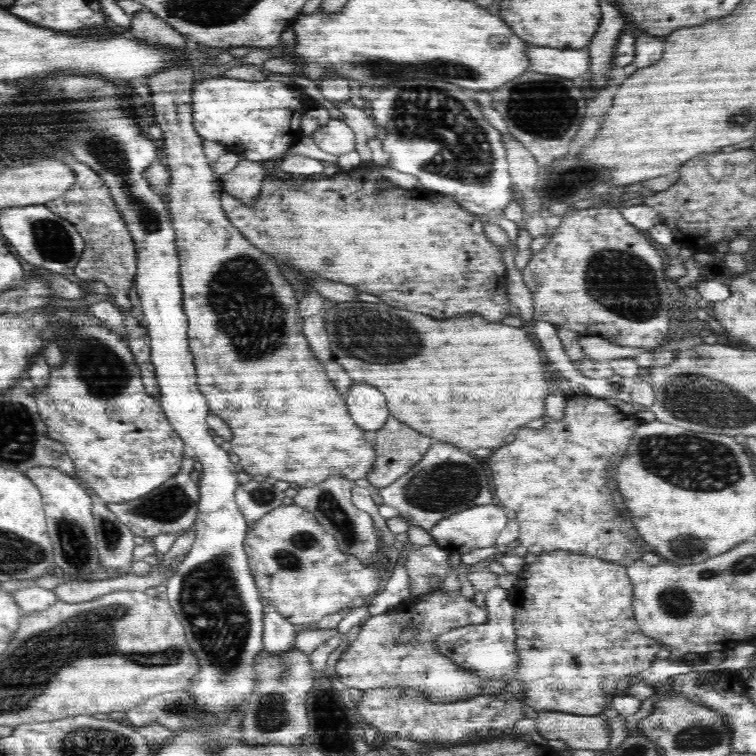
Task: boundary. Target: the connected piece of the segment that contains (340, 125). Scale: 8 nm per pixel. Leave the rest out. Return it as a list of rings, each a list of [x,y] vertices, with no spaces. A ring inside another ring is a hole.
[[[332,117],[317,128],[311,137],[320,149],[333,154],[335,158],[355,150],[355,132],[342,119]]]

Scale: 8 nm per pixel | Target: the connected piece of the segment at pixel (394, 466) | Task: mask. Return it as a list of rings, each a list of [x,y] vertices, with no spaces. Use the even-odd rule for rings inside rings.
[[[388,418],[384,428],[376,430],[376,438],[374,441],[374,449],[376,449],[376,462],[372,466],[372,472],[366,476],[366,480],[370,483],[371,488],[384,489],[386,486],[392,485],[398,478],[407,474],[433,446],[432,440],[426,438],[424,434],[404,426],[397,418]]]

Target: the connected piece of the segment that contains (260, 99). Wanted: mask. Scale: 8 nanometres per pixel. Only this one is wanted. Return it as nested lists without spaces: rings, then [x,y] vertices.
[[[208,78],[202,82],[196,82],[192,87],[193,125],[196,132],[203,138],[212,142],[219,142],[227,149],[245,159],[261,162],[285,155],[298,142],[301,133],[302,117],[314,107],[314,99],[300,93],[294,86],[286,86],[282,82],[246,82],[246,80],[234,80],[234,78]]]

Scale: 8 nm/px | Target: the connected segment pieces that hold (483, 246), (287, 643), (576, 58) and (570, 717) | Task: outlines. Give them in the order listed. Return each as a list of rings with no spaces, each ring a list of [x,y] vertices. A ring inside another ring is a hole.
[[[361,163],[359,167],[354,167],[349,171],[331,172],[325,178],[304,181],[302,184],[294,182],[284,182],[280,178],[267,177],[263,180],[261,191],[257,201],[253,205],[244,205],[240,199],[221,192],[221,205],[228,220],[252,243],[256,249],[265,252],[271,258],[280,260],[282,264],[290,264],[299,272],[306,281],[312,280],[312,276],[318,276],[324,280],[347,284],[359,290],[379,296],[380,303],[392,305],[416,314],[424,314],[430,318],[446,320],[452,318],[452,314],[462,314],[470,312],[484,317],[488,322],[501,322],[502,318],[510,315],[508,311],[508,277],[506,265],[502,261],[502,252],[496,244],[493,244],[484,233],[484,224],[477,216],[462,210],[450,197],[446,197],[432,189],[422,188],[405,189],[399,187],[395,181],[391,181],[368,167],[368,163]]]
[[[264,604],[263,643],[265,652],[280,654],[295,646],[296,630],[279,612]]]
[[[532,45],[528,46],[527,52],[531,70],[542,74],[576,78],[590,67],[588,54],[583,49],[557,49]]]
[[[539,711],[535,729],[541,737],[558,739],[574,749],[606,750],[611,730],[605,717]]]

